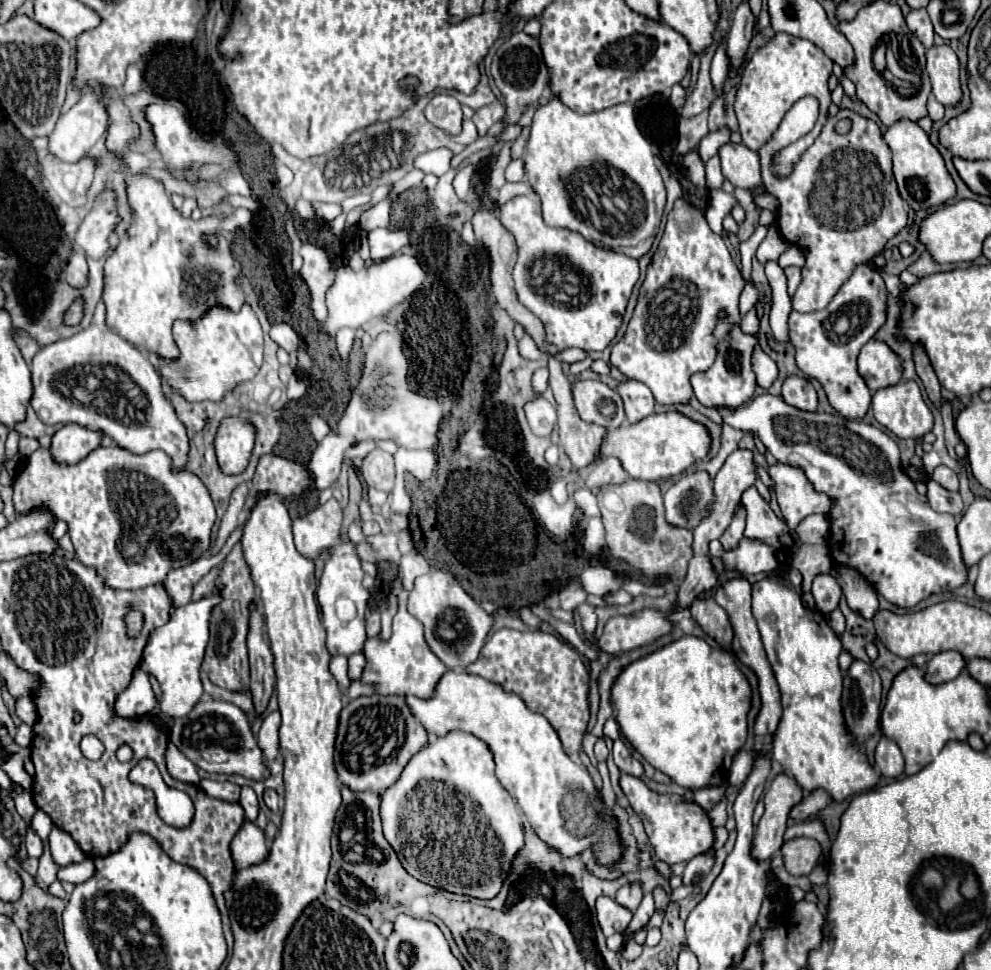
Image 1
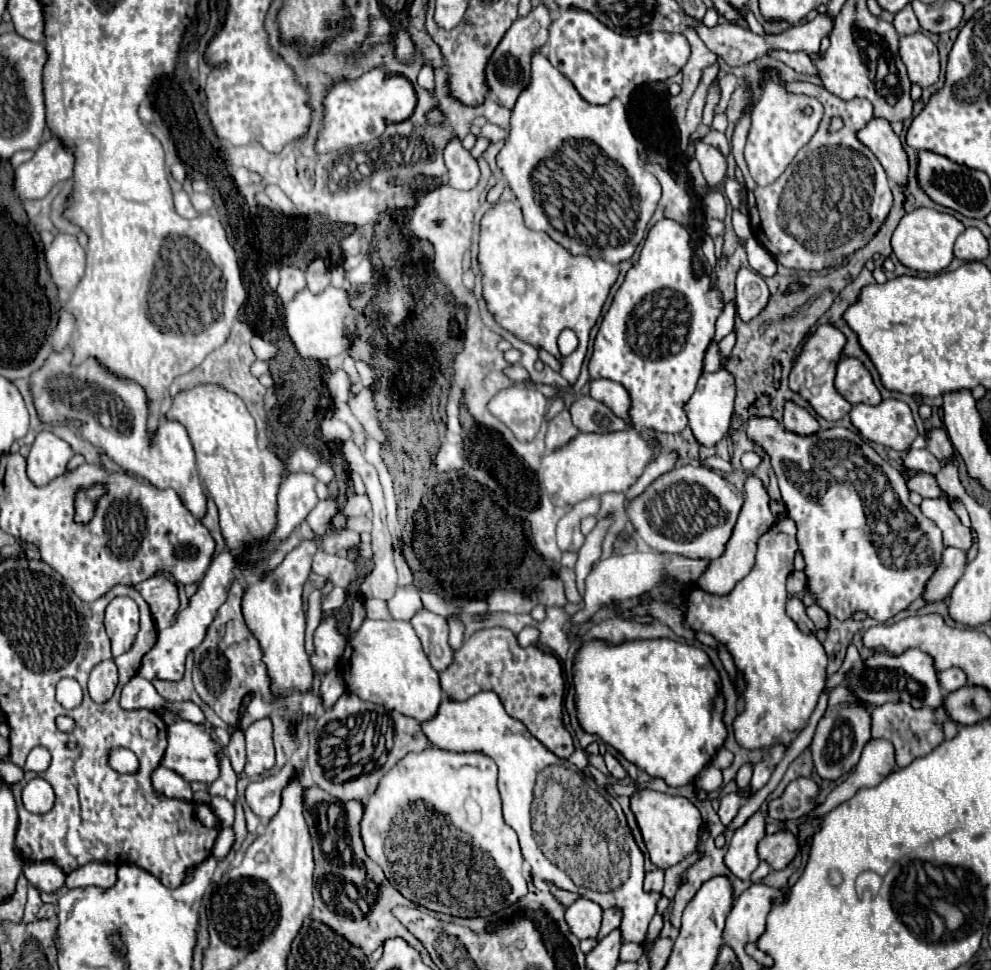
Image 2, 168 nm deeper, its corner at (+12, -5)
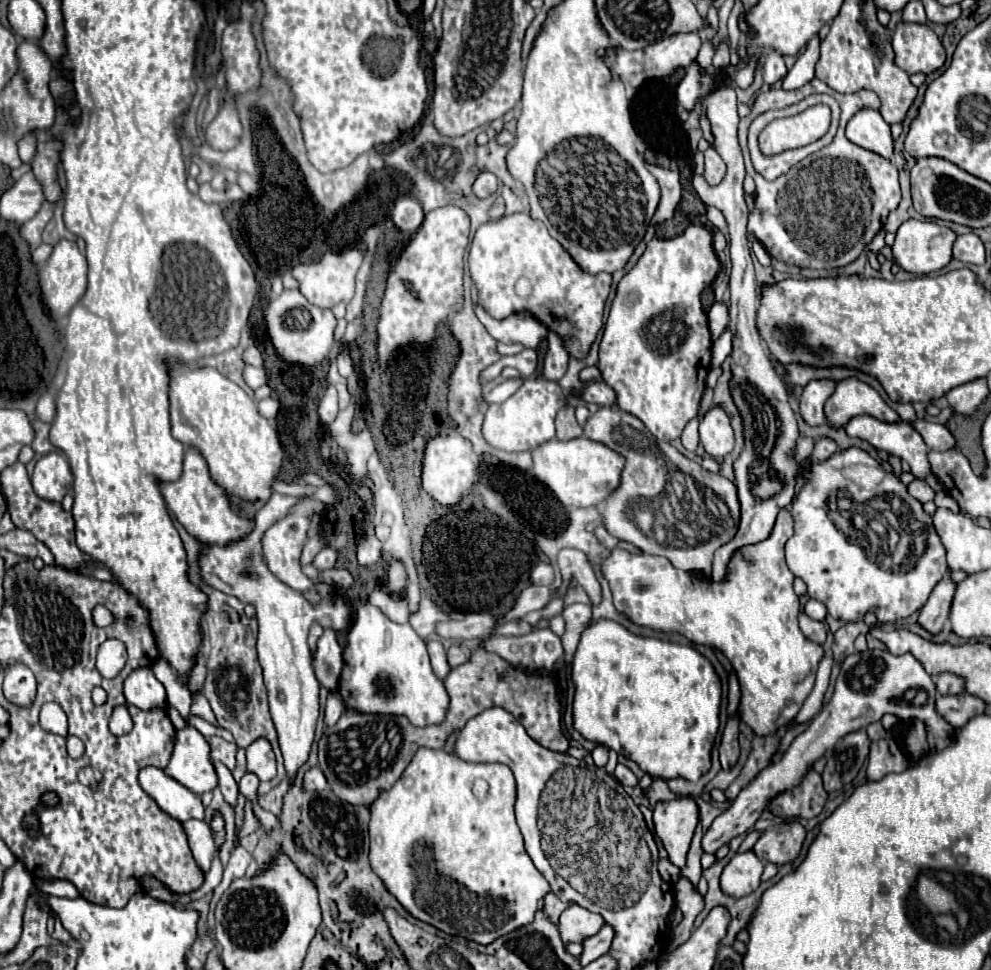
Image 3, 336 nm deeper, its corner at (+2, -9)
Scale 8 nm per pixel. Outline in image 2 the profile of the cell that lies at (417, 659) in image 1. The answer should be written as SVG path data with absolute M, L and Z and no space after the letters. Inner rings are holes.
M364 619L362 627L348 637L346 651L340 659L340 671L350 693L364 701L384 705L386 709L396 709L416 721L432 719L442 701L438 673L432 669L420 639L408 621Z

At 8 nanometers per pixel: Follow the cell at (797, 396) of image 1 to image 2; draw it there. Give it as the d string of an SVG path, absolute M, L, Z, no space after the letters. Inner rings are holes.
M788 401L784 405L784 421L782 423L788 431L794 431L798 435L810 435L820 429L818 421L804 407L798 407L792 401Z

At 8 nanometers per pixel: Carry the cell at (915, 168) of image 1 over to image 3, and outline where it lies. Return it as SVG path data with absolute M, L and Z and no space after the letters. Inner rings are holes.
M864 107L846 125L846 137L868 151L874 151L886 159L892 157L894 139L890 135L890 125L874 109Z

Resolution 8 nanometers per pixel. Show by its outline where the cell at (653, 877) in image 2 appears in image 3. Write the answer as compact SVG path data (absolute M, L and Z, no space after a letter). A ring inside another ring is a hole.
M660 859L658 861L658 871L662 875L664 881L670 881L670 883L676 883L680 879L680 869L674 867L668 859Z

